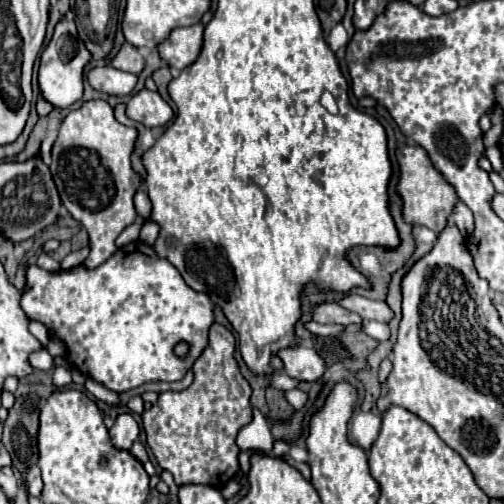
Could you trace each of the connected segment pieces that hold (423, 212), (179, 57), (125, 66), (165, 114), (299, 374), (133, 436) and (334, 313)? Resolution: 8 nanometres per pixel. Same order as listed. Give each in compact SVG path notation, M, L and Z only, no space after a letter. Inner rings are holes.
M405 145L397 149L397 161L399 161L399 185L397 191L403 197L403 217L411 225L425 225L435 233L441 233L445 225L449 223L449 217L455 209L455 203L459 201L455 187L433 167L427 151L423 147Z
M189 25L177 27L171 31L169 39L159 45L161 59L175 69L185 69L199 57L203 47L203 25Z
M125 43L121 47L121 51L111 59L111 65L115 69L121 69L121 71L129 71L133 75L139 75L145 67L145 59L141 55L141 51L129 43Z
M143 89L131 97L127 105L127 117L145 127L159 127L173 119L173 109L167 101L161 99L159 93Z
M289 347L279 351L279 357L283 359L285 373L299 381L317 381L327 371L323 357L313 347Z
M123 413L123 415L117 417L115 425L109 429L109 435L111 435L111 443L113 443L115 449L129 451L131 445L139 437L139 425L129 413Z
M329 303L319 305L315 309L313 319L317 323L341 323L341 325L351 325L351 323L357 325L357 323L363 323L363 319L357 313L351 313L349 309L337 305L337 303L333 303L333 305L329 305Z

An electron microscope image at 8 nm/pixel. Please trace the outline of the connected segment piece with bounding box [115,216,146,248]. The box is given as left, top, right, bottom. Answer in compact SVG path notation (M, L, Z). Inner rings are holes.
M138 216L133 224L125 228L120 235L117 237L115 244L118 248L124 247L129 244L131 241L135 241L139 237L139 232L141 227L145 223L145 219Z

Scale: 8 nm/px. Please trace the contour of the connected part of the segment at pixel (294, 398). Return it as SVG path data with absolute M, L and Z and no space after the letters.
M293 389L293 391L287 391L287 399L295 409L301 409L307 403L307 393L301 389Z

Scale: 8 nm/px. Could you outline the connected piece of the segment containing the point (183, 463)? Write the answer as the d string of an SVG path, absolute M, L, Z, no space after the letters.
M219 323L211 325L209 345L201 353L201 357L193 363L195 381L191 387L183 391L165 391L159 395L157 403L143 413L143 425L147 433L147 445L153 451L161 469L169 471L175 477L175 483L181 485L211 485L215 489L223 489L239 471L239 447L235 437L241 427L251 423L251 387L247 379L241 375L239 365L235 361L235 335Z

